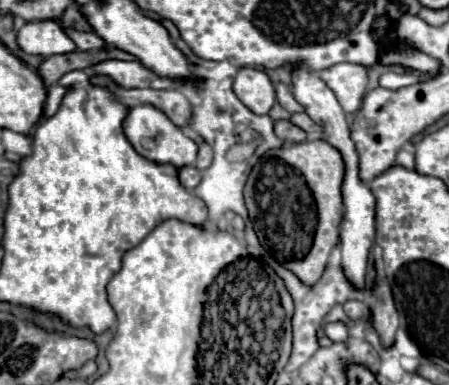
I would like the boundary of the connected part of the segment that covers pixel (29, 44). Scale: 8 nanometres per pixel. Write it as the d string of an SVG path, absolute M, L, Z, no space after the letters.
M54 20L22 24L18 30L18 44L26 54L38 54L38 56L68 54L76 50L76 44Z

